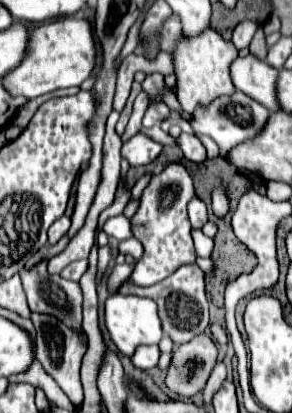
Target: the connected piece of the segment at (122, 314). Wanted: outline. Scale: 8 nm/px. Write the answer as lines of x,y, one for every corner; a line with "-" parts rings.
120,293
110,295
104,303
104,323
110,333
110,339
114,341
118,351
126,357
132,355
132,349
136,349
136,345
158,343
164,335
156,313
156,303
152,299
138,297
138,295
120,295

